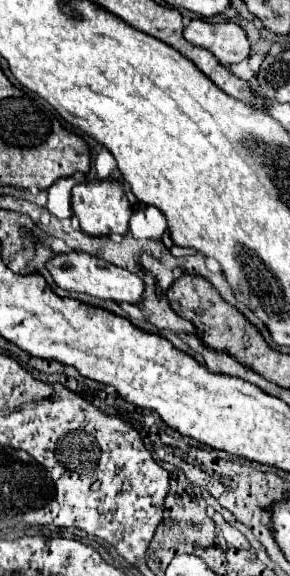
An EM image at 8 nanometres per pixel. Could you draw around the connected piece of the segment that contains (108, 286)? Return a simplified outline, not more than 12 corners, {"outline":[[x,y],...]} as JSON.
{"outline":[[89,254],[47,262],[55,284],[141,304],[143,280]]}

